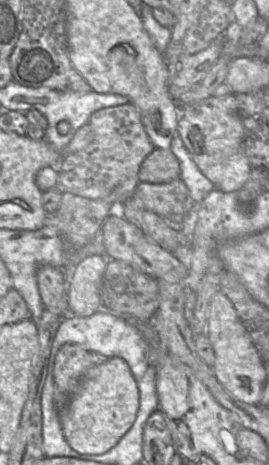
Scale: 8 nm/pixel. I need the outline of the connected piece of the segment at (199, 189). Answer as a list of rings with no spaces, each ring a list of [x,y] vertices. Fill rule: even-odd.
[[[174,134],[169,149],[179,161],[179,179],[188,187],[192,200],[195,203],[200,202],[215,188],[214,184],[199,170],[179,136]]]

